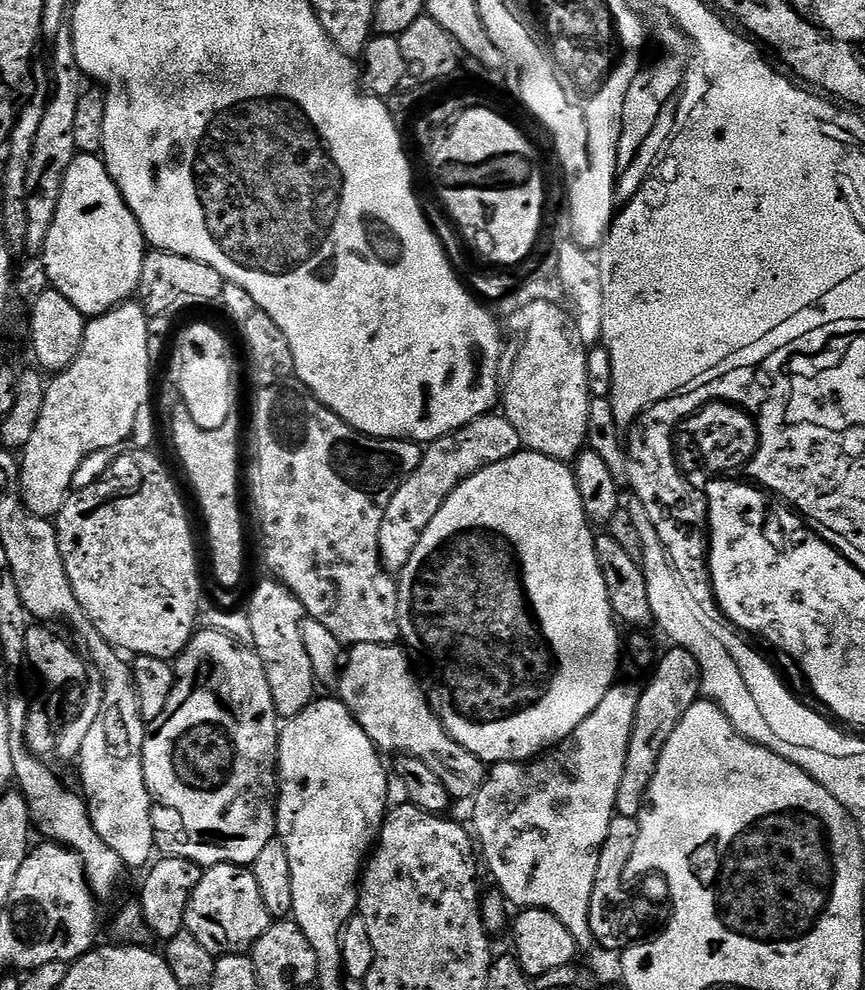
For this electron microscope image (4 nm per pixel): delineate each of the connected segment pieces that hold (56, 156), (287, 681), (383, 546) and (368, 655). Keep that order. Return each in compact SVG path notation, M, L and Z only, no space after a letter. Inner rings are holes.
M65 26L58 30L54 38L56 44L52 48L52 60L56 63L56 93L45 103L42 122L38 122L38 138L34 138L34 150L30 158L30 166L26 174L26 238L25 249L39 253L50 234L50 226L54 222L54 214L58 210L58 198L62 194L62 182L66 178L66 170L70 162L78 155L74 142L74 114L78 110L80 95L86 90L86 80L82 75L74 46L72 45L72 29Z
M267 579L253 590L252 601L246 606L246 613L250 629L253 630L251 647L264 663L276 715L281 721L287 722L314 703L318 681L314 666L310 666L310 658L306 655L306 645L302 643L302 622L306 619L302 602L298 602L292 591L279 580Z
M503 414L479 416L474 422L431 441L424 448L422 462L418 462L418 470L414 470L414 474L410 474L410 478L406 478L406 482L398 486L398 494L394 494L394 498L390 498L390 506L386 506L386 518L382 518L382 534L378 538L380 561L385 570L399 574L406 566L406 562L410 562L410 554L414 554L414 546L418 546L426 526L434 522L434 514L442 510L446 498L450 498L450 494L454 494L454 490L458 490L462 482L478 474L483 468L494 466L494 462L506 462L506 458L518 454L523 448L522 438L518 438L518 430L514 430L514 422L507 420Z
M358 644L349 652L352 653L349 656L347 653L338 673L338 685L340 684L338 699L352 711L352 716L366 730L366 734L377 749L384 754L387 752L403 754L426 762L426 766L430 766L430 770L438 774L438 779L442 781L442 786L446 786L453 801L471 801L475 798L485 782L486 765L483 760L470 754L470 750L458 746L458 742L450 738L450 734L444 728L443 719L439 715L436 717L436 712L432 709L435 707L433 701L428 698L425 685L420 685L420 680L412 669L413 657L396 644Z

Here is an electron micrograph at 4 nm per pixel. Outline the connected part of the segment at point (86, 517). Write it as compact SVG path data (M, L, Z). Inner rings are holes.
M123 452L101 474L100 480L85 488L77 487L69 495L54 518L58 550L78 606L82 606L94 630L108 644L125 653L132 652L133 657L149 656L172 662L192 640L202 612L200 564L196 561L192 524L188 521L184 500L163 462L152 452Z

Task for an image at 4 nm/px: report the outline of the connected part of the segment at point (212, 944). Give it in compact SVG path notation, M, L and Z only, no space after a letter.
M216 864L207 869L186 906L184 919L186 931L217 958L247 953L252 943L262 938L269 923L266 902L262 902L254 874L239 864Z

